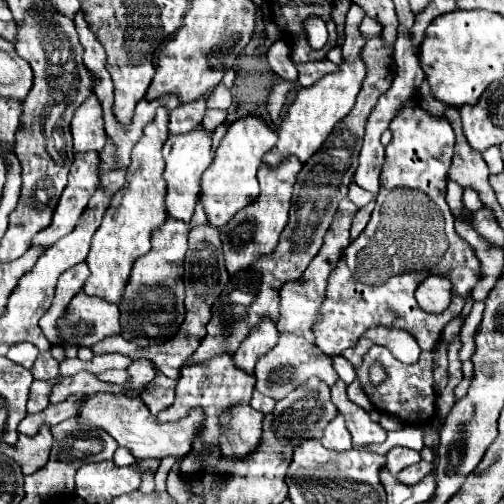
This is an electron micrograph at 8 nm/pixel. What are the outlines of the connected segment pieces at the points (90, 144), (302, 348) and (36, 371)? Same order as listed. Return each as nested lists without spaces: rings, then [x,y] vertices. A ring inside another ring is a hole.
[[[92,93],[84,105],[80,105],[72,119],[72,137],[74,151],[100,151],[104,149],[106,129],[104,129],[104,113],[98,97]]]
[[[282,333],[280,335],[280,341],[278,345],[268,351],[264,357],[260,357],[260,361],[256,363],[256,369],[254,369],[254,375],[256,375],[256,389],[262,393],[262,395],[268,395],[272,397],[274,401],[286,397],[292,389],[300,387],[308,377],[312,375],[318,375],[320,379],[324,379],[330,387],[336,383],[338,375],[332,367],[332,359],[324,353],[320,353],[320,349],[316,349],[316,345],[304,341],[304,337],[298,337],[298,335],[292,335],[292,333]]]
[[[48,351],[40,353],[38,359],[34,361],[32,375],[34,375],[34,379],[44,379],[44,381],[56,379],[58,377],[58,361]]]

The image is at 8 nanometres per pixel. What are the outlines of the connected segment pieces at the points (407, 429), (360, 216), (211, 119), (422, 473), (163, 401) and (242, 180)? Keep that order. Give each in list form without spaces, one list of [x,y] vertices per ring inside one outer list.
[[[406,425],[398,431],[389,431],[384,443],[366,446],[370,451],[386,455],[395,446],[403,446],[420,451],[424,447],[423,433],[416,425]]]
[[[368,203],[366,207],[358,209],[358,213],[354,215],[354,221],[352,221],[352,229],[350,229],[350,235],[352,239],[356,239],[360,235],[360,231],[366,227],[366,223],[370,221],[370,215],[374,211],[374,203]]]
[[[208,109],[206,111],[206,115],[204,115],[204,119],[202,119],[202,123],[208,127],[208,129],[212,129],[212,127],[216,127],[216,125],[222,125],[224,121],[226,121],[226,111],[224,109]]]
[[[420,461],[420,463],[414,463],[414,465],[406,467],[404,471],[400,471],[398,479],[400,479],[404,485],[416,485],[416,483],[420,483],[420,481],[428,475],[428,469],[432,469],[430,463]]]
[[[158,373],[158,377],[152,381],[152,385],[140,397],[148,405],[148,409],[156,415],[156,413],[160,413],[160,411],[164,411],[164,409],[168,409],[172,405],[174,387],[176,387],[174,379],[168,379],[166,375]]]
[[[244,117],[232,123],[214,153],[212,165],[200,177],[200,201],[204,205],[208,225],[226,225],[242,207],[254,201],[260,193],[256,171],[266,151],[276,145],[276,131],[272,131],[260,117]]]

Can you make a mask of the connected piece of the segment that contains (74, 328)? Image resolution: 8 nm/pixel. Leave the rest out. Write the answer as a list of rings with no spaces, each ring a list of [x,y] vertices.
[[[80,291],[66,309],[66,319],[58,319],[58,331],[64,345],[92,347],[94,343],[120,333],[120,311],[116,305],[100,299],[88,297]]]

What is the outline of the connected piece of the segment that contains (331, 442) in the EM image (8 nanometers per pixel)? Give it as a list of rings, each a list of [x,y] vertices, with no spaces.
[[[338,415],[326,429],[324,429],[324,437],[320,439],[320,443],[326,447],[326,449],[332,449],[332,451],[348,451],[352,449],[352,439],[350,439],[350,433],[344,425],[344,417]]]

